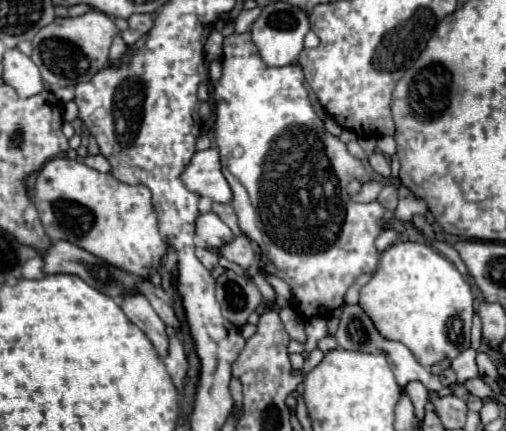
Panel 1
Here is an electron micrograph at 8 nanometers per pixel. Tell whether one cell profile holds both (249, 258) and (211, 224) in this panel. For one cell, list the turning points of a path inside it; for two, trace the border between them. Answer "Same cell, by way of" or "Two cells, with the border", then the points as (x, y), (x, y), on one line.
Two cells, with the border (219, 249), (221, 246), (226, 245), (227, 242), (233, 240), (234, 235)

